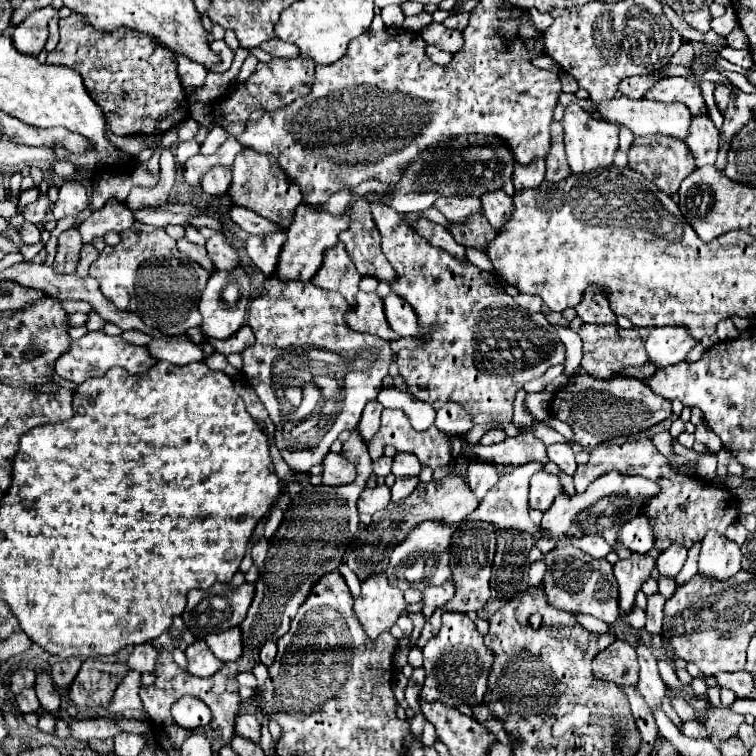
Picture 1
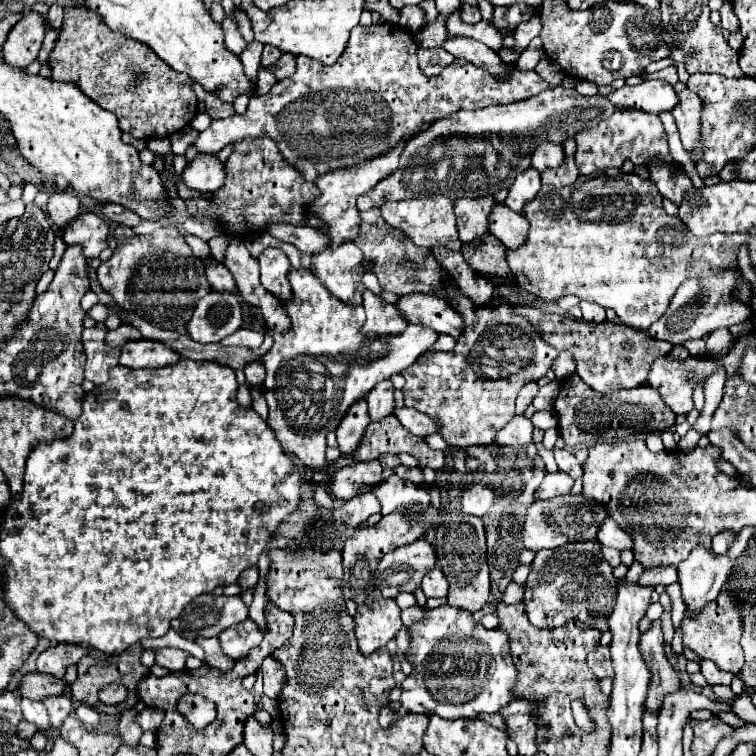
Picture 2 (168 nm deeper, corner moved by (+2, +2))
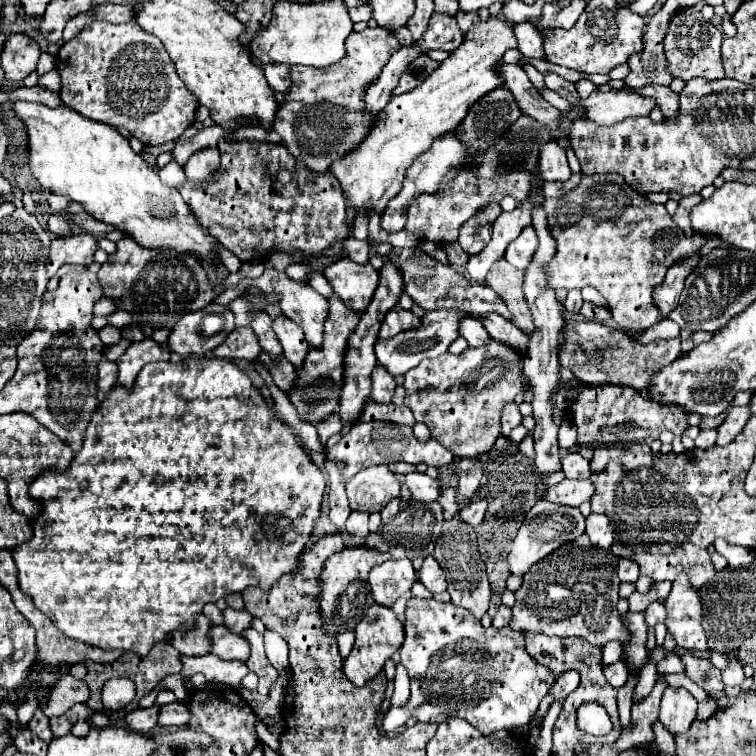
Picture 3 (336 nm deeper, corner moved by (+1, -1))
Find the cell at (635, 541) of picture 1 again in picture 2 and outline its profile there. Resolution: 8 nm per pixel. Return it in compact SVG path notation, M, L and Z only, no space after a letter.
M605 518L605 522L601 522L597 540L599 540L603 546L617 548L617 550L631 550L631 546L633 546L631 536L629 536L623 528L619 528L613 518Z

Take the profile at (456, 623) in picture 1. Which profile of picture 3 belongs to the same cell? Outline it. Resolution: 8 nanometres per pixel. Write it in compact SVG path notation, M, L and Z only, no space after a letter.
M408 599L406 621L404 621L404 645L400 647L402 665L410 677L410 697L402 707L390 707L384 713L382 729L392 731L400 725L406 725L408 719L418 723L442 723L450 717L466 719L480 733L492 733L496 729L510 729L514 725L530 723L532 715L538 711L540 701L548 695L554 685L554 675L538 665L522 645L522 633L512 629L484 629L480 621L466 613L466 609L452 603L438 603L434 599Z

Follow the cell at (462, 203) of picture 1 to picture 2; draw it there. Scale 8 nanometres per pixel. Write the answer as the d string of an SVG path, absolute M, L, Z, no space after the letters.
M459 198L455 202L457 230L461 242L473 242L489 234L489 210L493 210L495 198Z

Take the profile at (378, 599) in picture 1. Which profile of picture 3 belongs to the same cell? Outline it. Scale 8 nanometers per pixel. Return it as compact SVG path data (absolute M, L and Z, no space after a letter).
M374 603L368 609L366 617L362 617L360 623L356 625L356 641L352 653L344 661L344 675L356 685L364 685L368 679L382 673L386 659L392 657L402 647L402 641L404 641L404 627L394 615L394 611L390 607L382 607Z

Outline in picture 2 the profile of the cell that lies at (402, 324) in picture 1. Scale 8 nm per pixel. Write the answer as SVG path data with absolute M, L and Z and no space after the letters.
M409 294L397 302L397 308L411 324L423 324L453 338L463 334L463 316L443 298L429 294Z

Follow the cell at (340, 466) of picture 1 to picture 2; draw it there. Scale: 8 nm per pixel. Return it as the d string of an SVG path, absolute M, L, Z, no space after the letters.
M379 460L345 466L335 472L335 476L331 480L331 492L341 500L351 500L361 492L361 484L379 486L383 482L381 472L383 472L383 468L381 468Z

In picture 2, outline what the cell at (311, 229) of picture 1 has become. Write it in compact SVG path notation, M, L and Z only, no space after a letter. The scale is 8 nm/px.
M405 142L397 144L393 150L389 150L389 154L379 154L377 158L363 162L361 166L349 166L345 170L333 170L333 172L327 172L315 180L317 188L321 190L321 196L309 206L309 212L317 214L319 218L323 218L327 222L329 228L323 232L331 238L331 248L337 248L345 240L357 238L359 224L361 224L361 216L357 210L357 198L367 194L369 190L373 190L373 186L377 186L377 182L381 182L383 178L393 174L393 170L397 170L403 146L405 146Z

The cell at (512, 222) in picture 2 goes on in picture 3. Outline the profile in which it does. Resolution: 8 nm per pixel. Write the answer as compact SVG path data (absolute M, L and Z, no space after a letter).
M528 225L522 229L522 233L518 235L518 239L514 239L504 253L504 259L514 265L516 269L526 269L528 263L532 261L532 255L538 247L538 237L534 233L534 227Z

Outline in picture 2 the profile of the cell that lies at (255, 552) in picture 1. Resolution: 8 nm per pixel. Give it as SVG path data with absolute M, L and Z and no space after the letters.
M253 566L249 570L243 570L241 576L239 576L239 580L237 580L241 592L247 590L247 588L255 588L257 582L259 582L259 570L257 570L257 566Z

